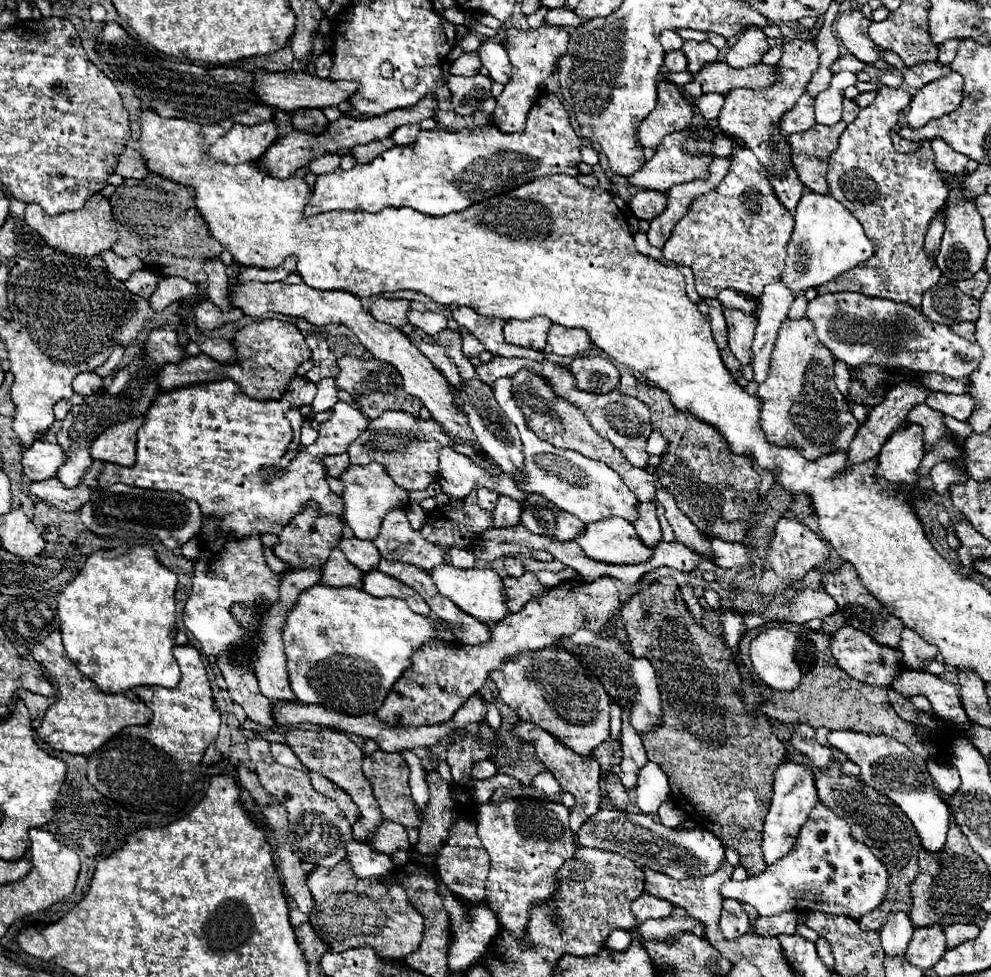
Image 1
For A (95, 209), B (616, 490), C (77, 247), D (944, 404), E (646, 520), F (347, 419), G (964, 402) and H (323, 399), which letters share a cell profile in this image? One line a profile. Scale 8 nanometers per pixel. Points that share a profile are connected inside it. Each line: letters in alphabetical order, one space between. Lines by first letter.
A C
B
D G
E
F
H

